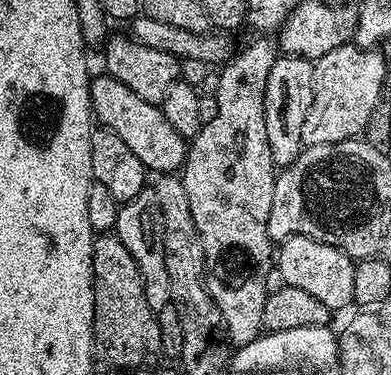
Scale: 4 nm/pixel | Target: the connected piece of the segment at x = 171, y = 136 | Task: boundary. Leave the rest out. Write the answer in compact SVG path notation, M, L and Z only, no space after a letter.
M108 75L100 76L94 76L89 82L89 98L96 124L115 131L115 135L119 135L119 139L123 139L123 143L127 143L127 147L131 147L131 151L139 159L139 163L145 165L146 170L153 172L154 169L154 174L157 175L176 174L185 163L186 138L181 137L179 131L175 131L175 127L171 127L171 123L167 123L167 115L163 115L160 105L152 105L147 103L147 99L139 99L139 95L135 95L135 91L131 91L131 87L123 87L123 83L119 83L119 79Z

